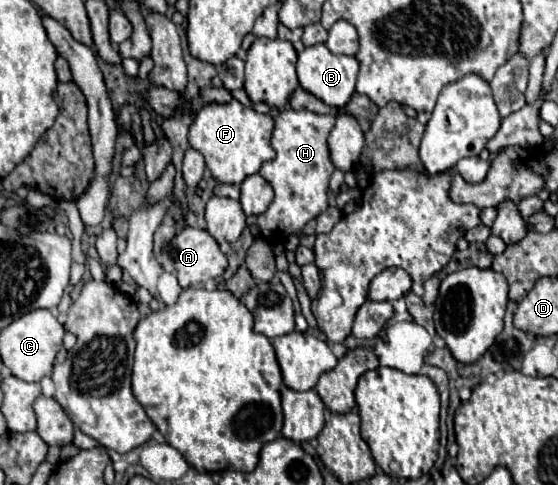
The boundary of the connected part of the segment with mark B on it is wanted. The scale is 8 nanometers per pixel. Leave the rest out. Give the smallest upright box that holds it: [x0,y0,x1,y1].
[297,45,359,107]

